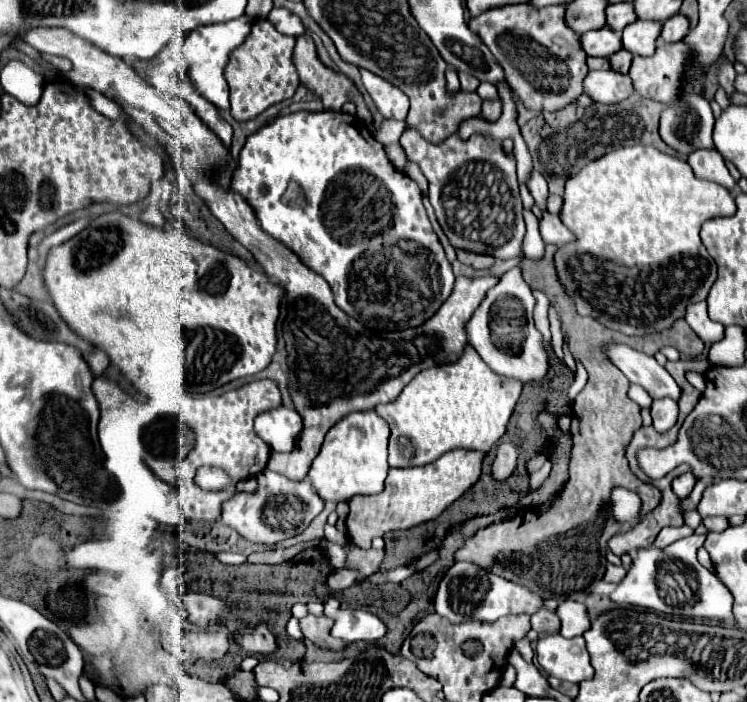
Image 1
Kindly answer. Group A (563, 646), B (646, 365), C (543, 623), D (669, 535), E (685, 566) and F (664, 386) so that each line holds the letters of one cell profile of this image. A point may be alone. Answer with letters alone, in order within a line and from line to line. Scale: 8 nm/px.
A
B F
C
D
E

